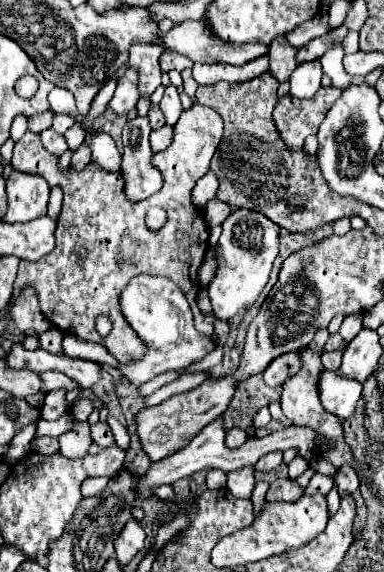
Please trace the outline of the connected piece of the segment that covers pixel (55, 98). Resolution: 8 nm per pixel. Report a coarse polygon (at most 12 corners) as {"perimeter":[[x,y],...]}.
{"perimeter":[[63,88],[49,92],[53,112],[73,112],[77,122],[83,120],[75,112],[71,92]]}

